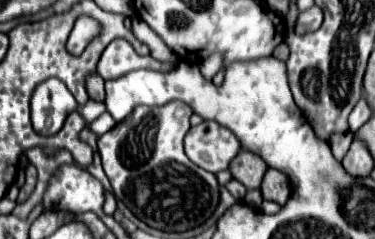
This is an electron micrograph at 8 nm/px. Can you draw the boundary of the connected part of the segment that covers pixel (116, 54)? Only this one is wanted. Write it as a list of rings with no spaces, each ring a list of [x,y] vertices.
[[[114,40],[104,50],[100,62],[98,62],[98,74],[108,78],[120,78],[122,74],[128,74],[130,70],[138,68],[150,68],[150,70],[172,70],[174,66],[168,62],[154,60],[152,56],[140,56],[134,52],[134,48],[126,40]]]

